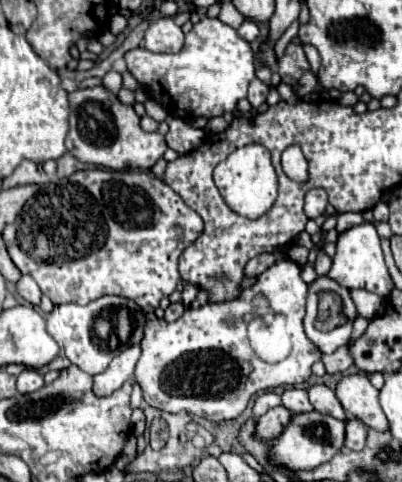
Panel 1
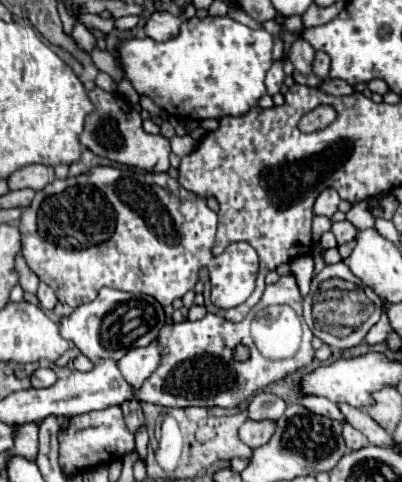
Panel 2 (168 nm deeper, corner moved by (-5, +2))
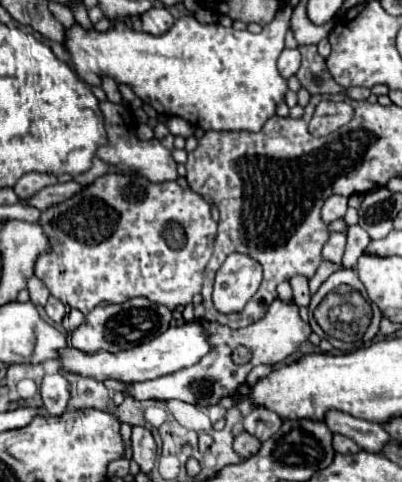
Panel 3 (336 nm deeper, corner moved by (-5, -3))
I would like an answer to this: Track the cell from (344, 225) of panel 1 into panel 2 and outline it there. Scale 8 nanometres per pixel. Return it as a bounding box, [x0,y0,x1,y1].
[331,220,357,246]

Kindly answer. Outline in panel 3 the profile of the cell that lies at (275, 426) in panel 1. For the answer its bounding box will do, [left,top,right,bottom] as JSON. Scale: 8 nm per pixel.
[233,431,261,459]

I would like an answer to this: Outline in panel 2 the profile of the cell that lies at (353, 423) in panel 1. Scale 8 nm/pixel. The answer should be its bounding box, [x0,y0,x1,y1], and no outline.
[343,424,369,450]

